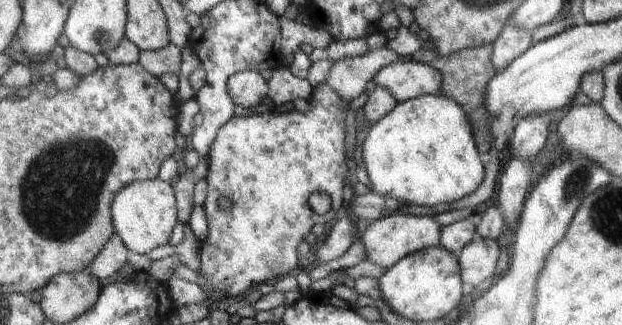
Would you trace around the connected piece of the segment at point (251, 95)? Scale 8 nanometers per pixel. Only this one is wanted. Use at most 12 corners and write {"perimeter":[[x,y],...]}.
{"perimeter":[[254,70],[235,73],[227,86],[246,110],[268,97],[269,80]]}

